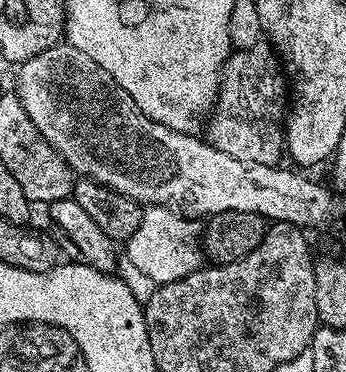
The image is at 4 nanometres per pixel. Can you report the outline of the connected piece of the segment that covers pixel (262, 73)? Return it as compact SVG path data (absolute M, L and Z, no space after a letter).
M269 44L231 52L222 70L217 102L204 125L204 137L212 147L252 163L278 165L284 157L284 118L288 112L288 78L277 53Z

